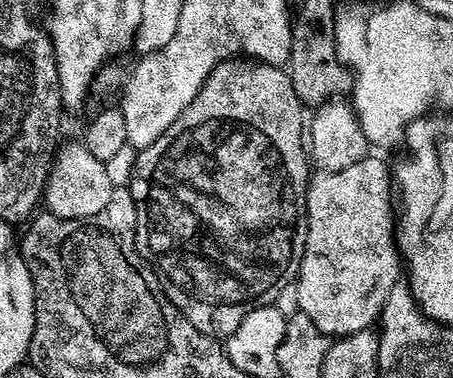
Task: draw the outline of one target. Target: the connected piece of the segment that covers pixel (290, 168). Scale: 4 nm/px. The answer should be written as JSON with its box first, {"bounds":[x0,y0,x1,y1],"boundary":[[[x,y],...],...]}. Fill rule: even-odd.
{"bounds":[128,59,312,339],"boundary":[[[231,59],[222,61],[208,75],[208,79],[200,87],[196,99],[184,107],[184,111],[152,143],[148,148],[141,150],[134,158],[134,176],[130,178],[128,186],[132,199],[137,201],[141,212],[144,214],[144,237],[146,245],[150,248],[148,261],[156,270],[159,278],[164,282],[168,299],[204,335],[215,339],[225,339],[244,323],[244,317],[250,311],[261,305],[273,305],[278,296],[286,288],[293,286],[298,280],[300,259],[304,255],[308,223],[306,222],[306,192],[310,186],[312,165],[308,160],[308,149],[304,144],[304,106],[302,100],[296,95],[296,87],[292,87],[289,72],[281,65],[269,65],[263,61],[253,59]]]}

